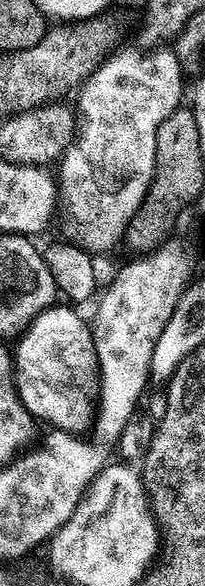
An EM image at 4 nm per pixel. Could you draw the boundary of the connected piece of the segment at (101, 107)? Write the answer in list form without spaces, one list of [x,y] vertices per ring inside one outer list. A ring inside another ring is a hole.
[[[124,49],[106,58],[78,87],[78,113],[83,120],[70,146],[64,151],[57,171],[58,205],[63,208],[63,226],[67,234],[88,255],[103,254],[124,241],[129,220],[145,200],[147,189],[155,175],[155,153],[157,152],[157,128],[161,120],[180,109],[179,97],[183,94],[184,71],[179,65],[174,49],[153,50],[153,54],[134,54]]]

